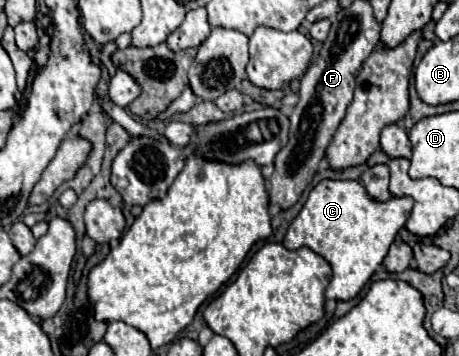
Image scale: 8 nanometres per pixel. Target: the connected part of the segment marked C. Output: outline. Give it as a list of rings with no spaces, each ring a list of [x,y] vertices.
[[[322,180],[310,190],[306,204],[290,224],[284,246],[290,250],[308,246],[324,256],[334,270],[326,298],[350,300],[382,264],[398,230],[406,224],[412,204],[410,196],[392,196],[386,202],[378,202],[358,180]]]

